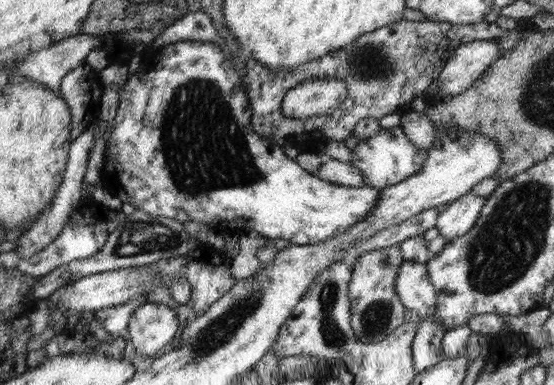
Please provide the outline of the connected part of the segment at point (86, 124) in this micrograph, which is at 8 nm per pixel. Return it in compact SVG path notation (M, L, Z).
M86 62L79 67L79 71L67 73L61 79L59 93L71 113L72 141L100 120L100 98L104 89L99 73Z

